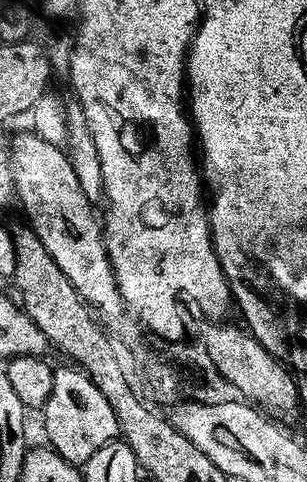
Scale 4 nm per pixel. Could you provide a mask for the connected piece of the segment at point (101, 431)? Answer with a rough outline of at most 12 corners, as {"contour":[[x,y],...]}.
{"contour":[[57,367],[44,403],[47,443],[82,466],[120,436],[102,390]]}

